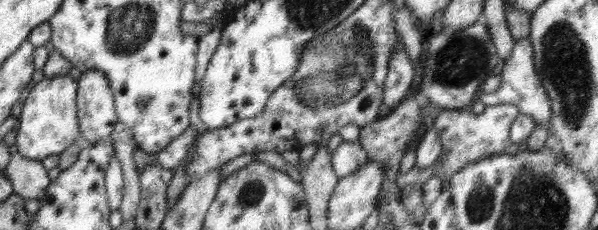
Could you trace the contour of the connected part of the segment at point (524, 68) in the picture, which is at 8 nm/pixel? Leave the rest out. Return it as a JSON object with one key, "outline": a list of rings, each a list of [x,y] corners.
{"outline":[[[530,38],[520,40],[514,39],[513,49],[510,51],[508,58],[504,61],[501,75],[501,86],[497,91],[488,95],[481,95],[480,101],[485,105],[499,105],[500,103],[513,103],[519,108],[520,113],[530,115],[537,124],[550,124],[551,106],[550,99],[541,86],[534,68],[533,59],[534,49]]]}

